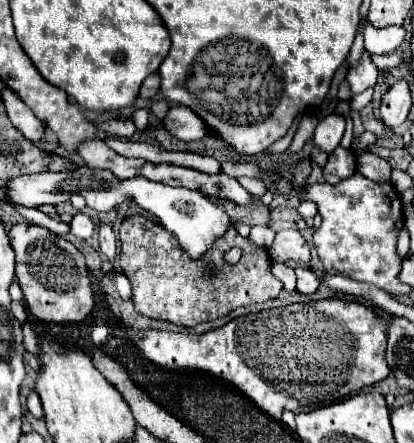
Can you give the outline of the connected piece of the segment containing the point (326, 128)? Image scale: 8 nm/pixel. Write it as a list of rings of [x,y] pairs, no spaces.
[[[329,114],[325,116],[317,128],[315,128],[315,134],[313,134],[313,142],[325,150],[325,152],[333,152],[333,148],[337,148],[339,144],[339,138],[343,136],[345,132],[345,116],[343,114]]]

